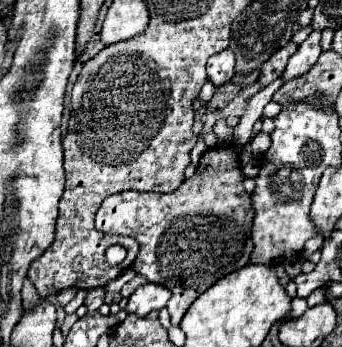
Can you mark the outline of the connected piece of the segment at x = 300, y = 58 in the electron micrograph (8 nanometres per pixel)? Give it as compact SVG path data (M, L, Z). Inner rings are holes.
M314 30L306 42L302 42L296 50L296 54L288 60L288 66L282 74L282 80L284 82L290 82L292 78L300 78L304 76L318 60L318 56L322 54L322 48L320 48L320 32Z

